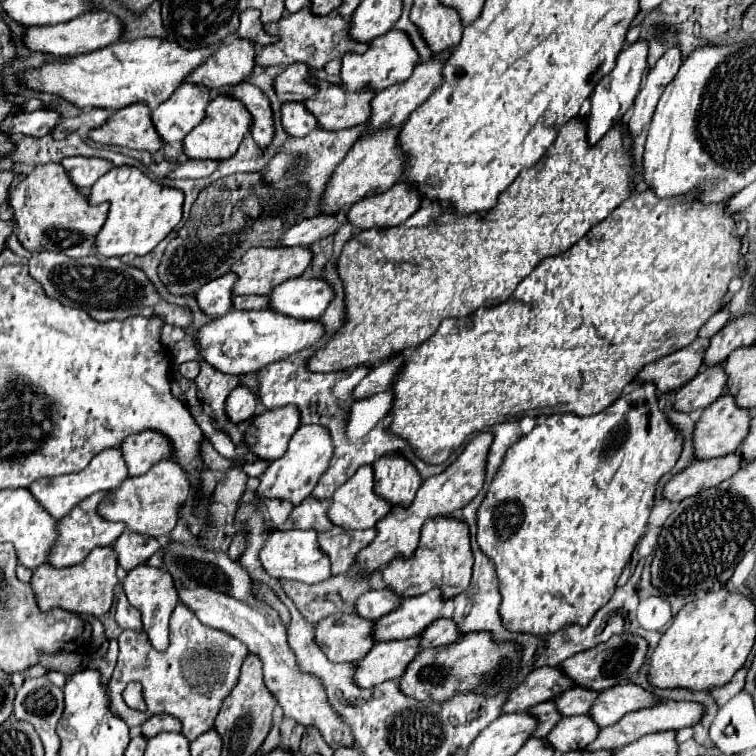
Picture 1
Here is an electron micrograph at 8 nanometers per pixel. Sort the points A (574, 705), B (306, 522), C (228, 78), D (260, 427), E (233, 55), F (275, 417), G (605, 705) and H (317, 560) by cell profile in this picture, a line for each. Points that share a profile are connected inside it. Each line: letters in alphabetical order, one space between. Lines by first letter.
A
B
C E
D F
G
H

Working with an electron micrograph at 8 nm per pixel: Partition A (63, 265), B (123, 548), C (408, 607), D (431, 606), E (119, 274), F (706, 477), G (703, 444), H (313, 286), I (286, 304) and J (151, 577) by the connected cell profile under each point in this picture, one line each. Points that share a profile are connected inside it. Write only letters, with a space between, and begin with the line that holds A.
A E
B
C D
F
G
H I
J

